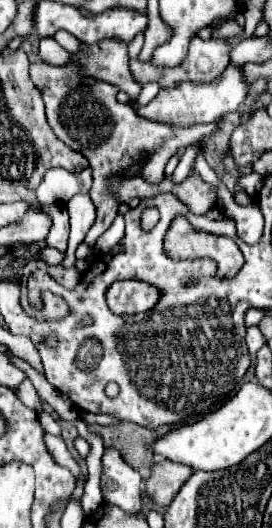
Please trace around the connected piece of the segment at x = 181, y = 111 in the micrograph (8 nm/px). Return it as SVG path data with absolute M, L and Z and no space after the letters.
M229 64L225 72L213 80L211 84L201 82L181 82L173 90L161 90L147 106L137 108L137 114L155 120L155 122L167 122L177 126L191 126L191 124L207 124L223 118L229 112L235 112L237 106L245 100L249 92L249 84L243 78L243 66Z

